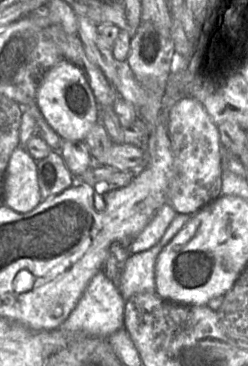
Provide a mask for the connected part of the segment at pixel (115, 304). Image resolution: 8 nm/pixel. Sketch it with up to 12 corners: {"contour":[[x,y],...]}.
{"contour":[[100,270],[60,325],[107,337],[124,327],[125,300]]}

